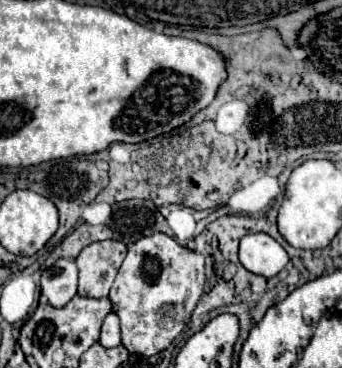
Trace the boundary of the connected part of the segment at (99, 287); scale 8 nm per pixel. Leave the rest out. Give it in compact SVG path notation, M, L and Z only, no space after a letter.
M97 241L83 247L75 259L79 267L79 295L107 297L125 253L127 247L119 241Z

